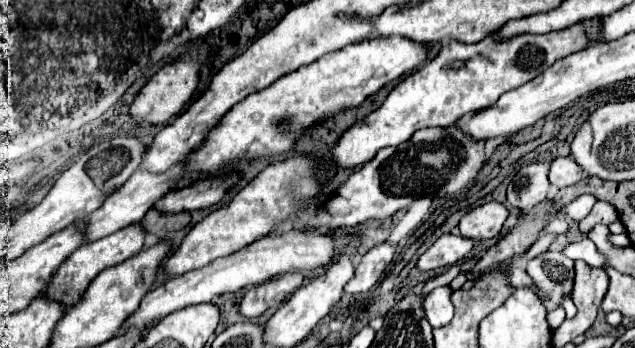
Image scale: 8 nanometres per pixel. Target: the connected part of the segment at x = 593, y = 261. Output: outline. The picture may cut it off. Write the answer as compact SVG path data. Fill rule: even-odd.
M582 238L582 242L576 242L576 244L568 244L564 248L564 254L572 260L584 260L588 262L590 266L602 266L604 264L604 258L596 252L596 246L590 238Z

